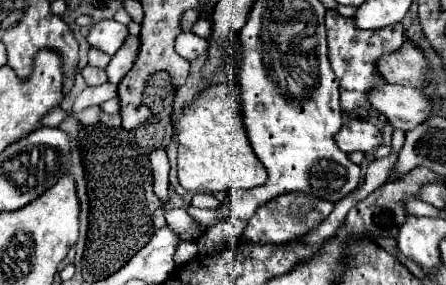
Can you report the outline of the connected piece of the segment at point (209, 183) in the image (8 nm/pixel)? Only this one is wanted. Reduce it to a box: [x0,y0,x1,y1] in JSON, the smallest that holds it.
[179,84,267,192]

